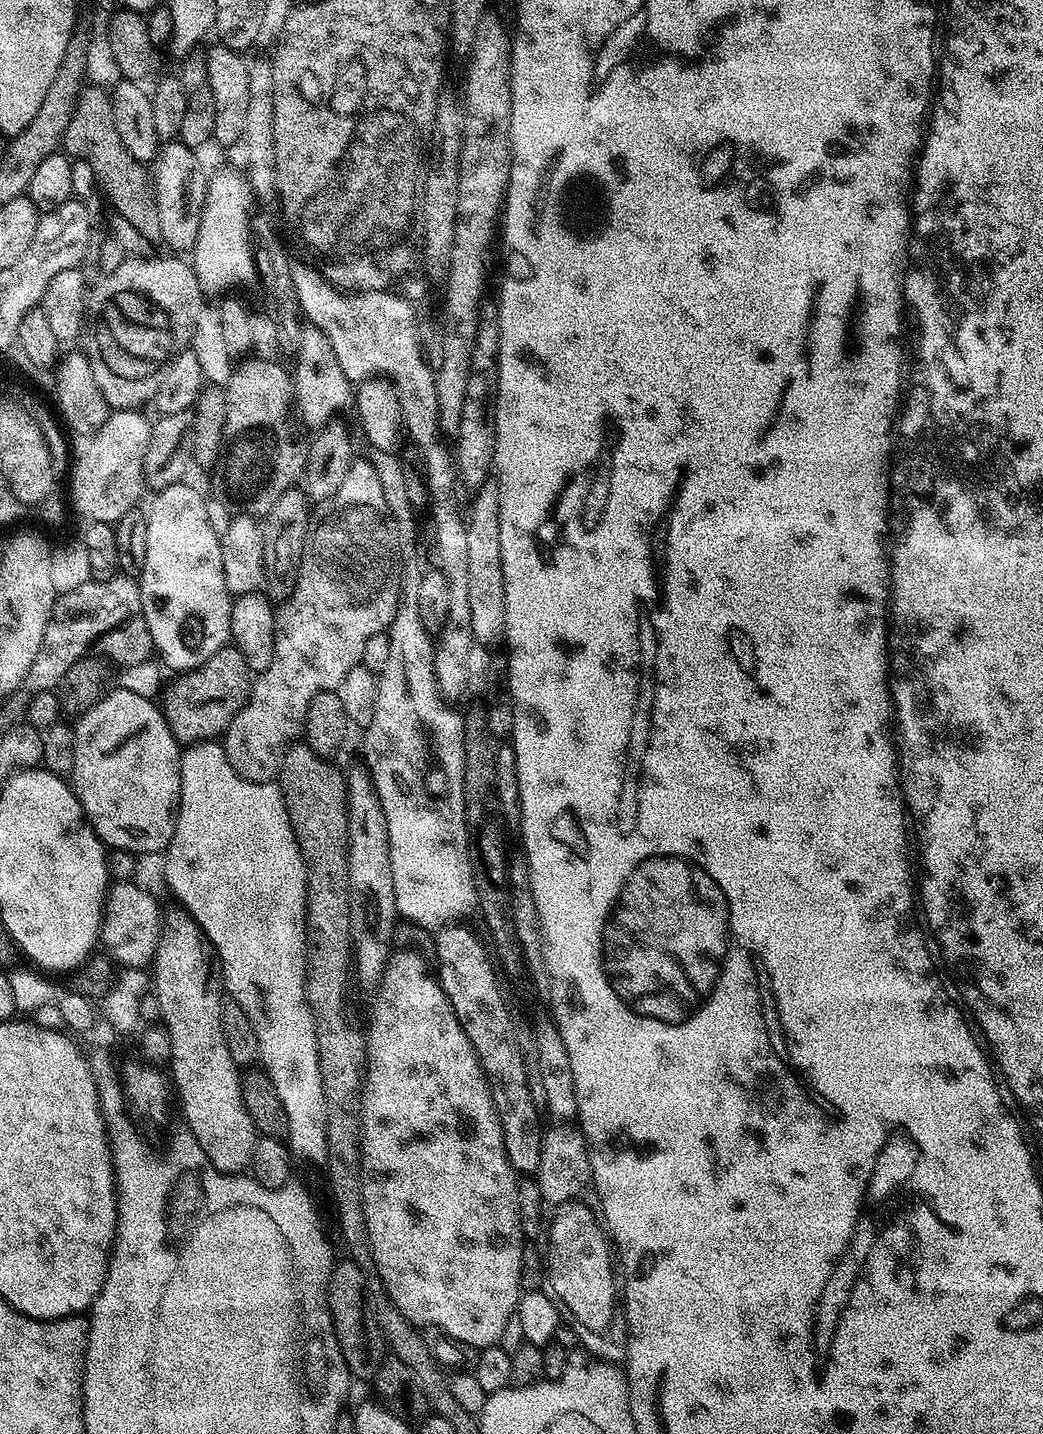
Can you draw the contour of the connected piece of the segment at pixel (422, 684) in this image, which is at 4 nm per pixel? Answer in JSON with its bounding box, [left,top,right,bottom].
[362,530,478,930]

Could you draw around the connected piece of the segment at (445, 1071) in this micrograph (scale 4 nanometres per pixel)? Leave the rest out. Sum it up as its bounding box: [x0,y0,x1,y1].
[360,950,526,1348]

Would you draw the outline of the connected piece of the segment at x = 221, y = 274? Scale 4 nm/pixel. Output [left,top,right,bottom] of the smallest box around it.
[190,168,257,293]

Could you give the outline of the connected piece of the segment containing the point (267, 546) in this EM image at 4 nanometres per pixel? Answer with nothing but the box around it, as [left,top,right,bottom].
[262,487,310,602]

